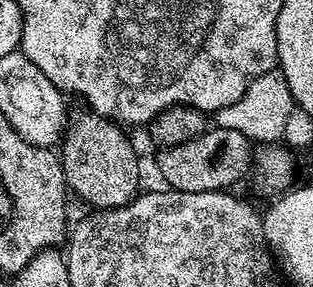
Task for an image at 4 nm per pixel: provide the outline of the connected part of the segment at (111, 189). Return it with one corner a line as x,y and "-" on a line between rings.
84,111
68,118
63,140
59,145
59,156
61,159
61,169
65,172
65,184
77,197
82,197
87,204
93,205
94,210
114,209
123,207
128,201
132,201
138,196
137,180
141,177
141,169
137,166
137,153
133,150
133,145
129,142
129,137
124,128
115,121
109,121
106,117
101,117
98,113

